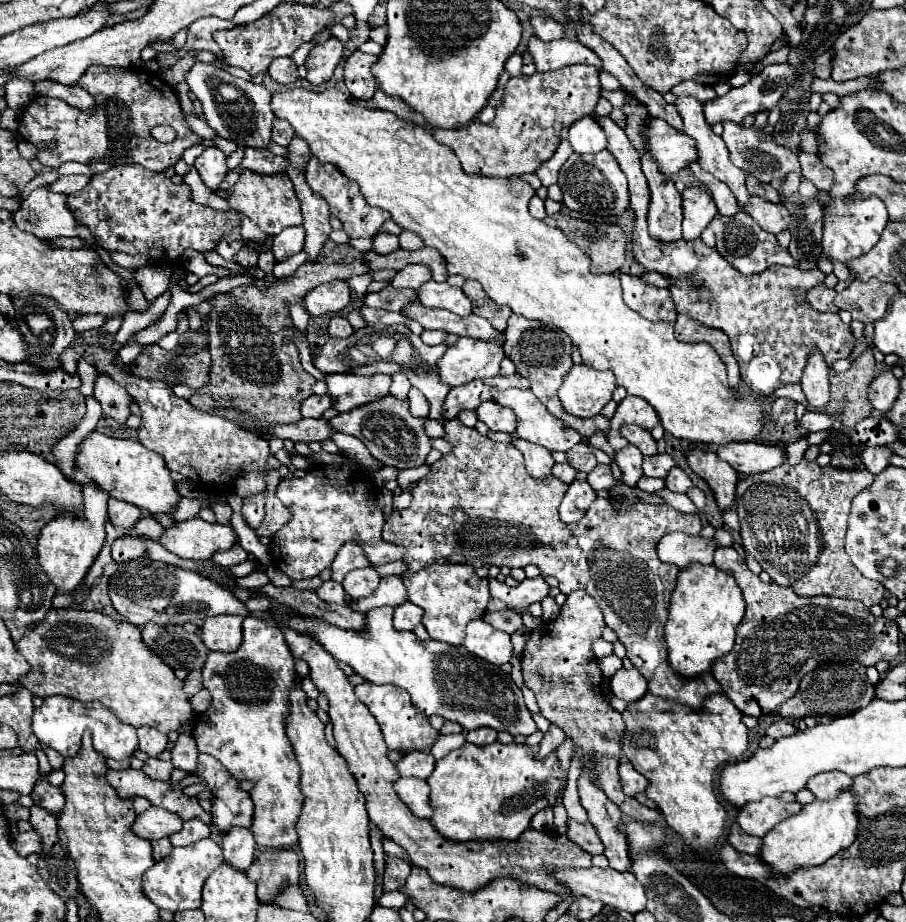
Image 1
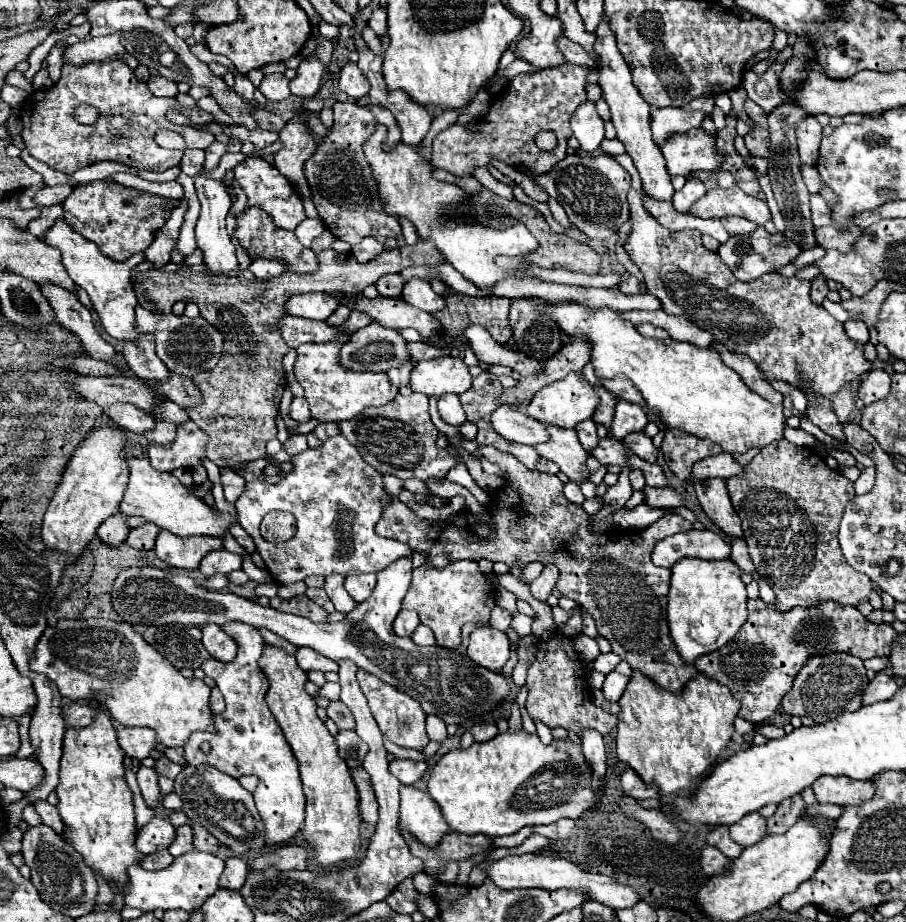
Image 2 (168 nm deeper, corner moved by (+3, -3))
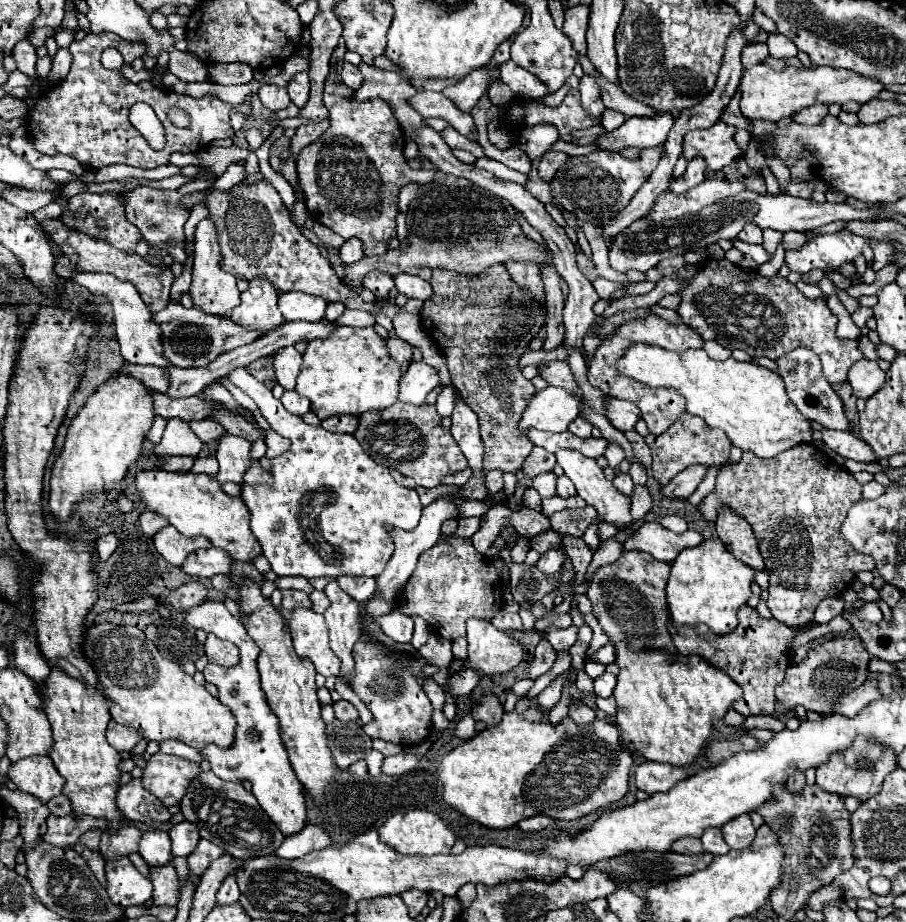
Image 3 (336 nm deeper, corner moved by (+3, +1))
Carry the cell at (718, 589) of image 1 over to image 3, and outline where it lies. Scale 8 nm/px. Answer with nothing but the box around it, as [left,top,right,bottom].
[666,539,754,633]

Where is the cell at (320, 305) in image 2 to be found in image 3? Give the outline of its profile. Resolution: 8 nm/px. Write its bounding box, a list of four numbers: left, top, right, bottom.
[278,291,326,321]

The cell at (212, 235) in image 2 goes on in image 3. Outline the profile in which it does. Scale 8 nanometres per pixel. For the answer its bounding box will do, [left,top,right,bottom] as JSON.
[190,219,240,317]

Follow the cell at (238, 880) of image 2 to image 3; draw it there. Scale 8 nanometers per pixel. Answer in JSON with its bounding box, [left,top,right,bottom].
[218,875,240,905]

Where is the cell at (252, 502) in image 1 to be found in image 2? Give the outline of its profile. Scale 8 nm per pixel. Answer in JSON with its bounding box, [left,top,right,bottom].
[236,435,412,583]

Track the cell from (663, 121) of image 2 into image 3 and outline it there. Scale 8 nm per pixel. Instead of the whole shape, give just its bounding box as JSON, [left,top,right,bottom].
[596,113,674,153]

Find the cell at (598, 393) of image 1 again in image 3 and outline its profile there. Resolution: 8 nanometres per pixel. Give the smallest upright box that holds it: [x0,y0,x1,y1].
[518,385,580,433]

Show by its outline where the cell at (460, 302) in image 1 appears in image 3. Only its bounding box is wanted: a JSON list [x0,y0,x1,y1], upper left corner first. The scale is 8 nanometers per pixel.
[394,273,432,299]

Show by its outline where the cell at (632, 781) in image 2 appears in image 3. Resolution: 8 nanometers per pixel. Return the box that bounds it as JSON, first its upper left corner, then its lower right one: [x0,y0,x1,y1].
[634,761,688,795]

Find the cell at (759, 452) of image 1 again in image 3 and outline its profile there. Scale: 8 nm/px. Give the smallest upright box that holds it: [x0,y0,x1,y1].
[662,465,708,499]

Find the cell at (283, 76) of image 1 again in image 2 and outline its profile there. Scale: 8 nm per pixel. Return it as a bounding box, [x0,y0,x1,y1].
[260,73,290,101]

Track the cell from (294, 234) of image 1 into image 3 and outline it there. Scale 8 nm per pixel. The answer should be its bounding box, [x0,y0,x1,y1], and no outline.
[232,277,284,335]

